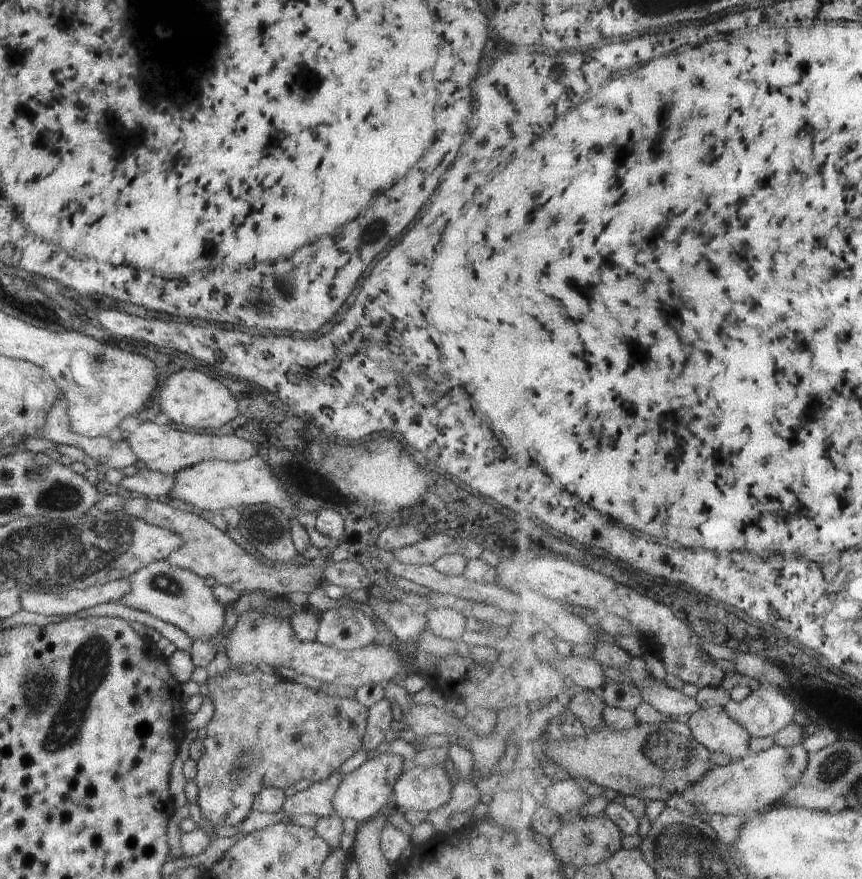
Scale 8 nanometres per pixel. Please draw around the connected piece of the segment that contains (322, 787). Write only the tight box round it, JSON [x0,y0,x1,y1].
[282,774,342,818]

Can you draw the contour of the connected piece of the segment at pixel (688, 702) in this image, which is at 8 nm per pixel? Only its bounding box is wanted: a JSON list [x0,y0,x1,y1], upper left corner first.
[625,656,702,716]

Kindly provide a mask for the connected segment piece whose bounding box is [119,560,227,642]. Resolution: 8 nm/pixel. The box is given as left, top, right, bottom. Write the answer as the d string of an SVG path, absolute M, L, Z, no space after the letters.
M161 560L137 570L128 580L130 582L130 592L122 596L120 604L134 608L134 610L148 612L154 618L160 618L160 620L172 624L174 627L182 630L191 640L208 642L208 640L214 640L214 638L218 638L222 634L227 610L216 600L212 587L207 586L204 582L205 579L194 574L194 572L178 568L178 566L172 566L166 560Z

